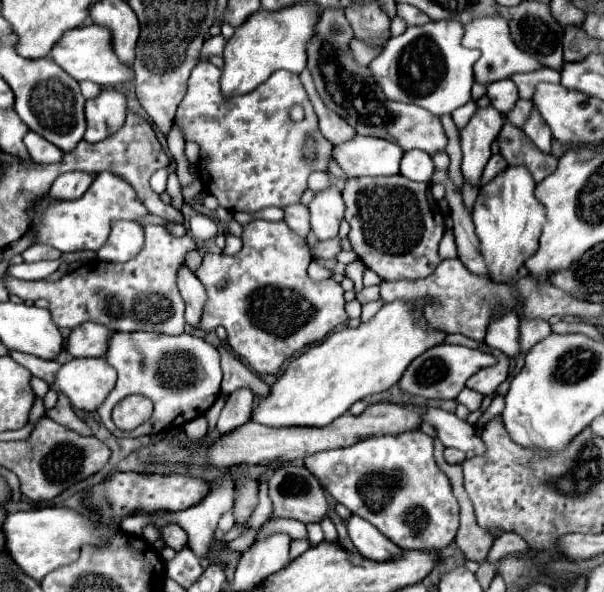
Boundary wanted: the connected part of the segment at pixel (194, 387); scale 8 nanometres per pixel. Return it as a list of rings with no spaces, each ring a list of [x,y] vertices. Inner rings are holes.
[[[115,332],[109,340],[105,354],[107,362],[117,370],[119,378],[113,392],[97,408],[103,426],[115,436],[151,436],[185,426],[189,420],[205,414],[205,410],[217,400],[221,392],[221,368],[219,352],[215,346],[199,336],[191,334],[157,334],[157,332]],[[141,394],[153,402],[153,416],[131,432],[119,430],[111,420],[111,410],[125,396]]]

